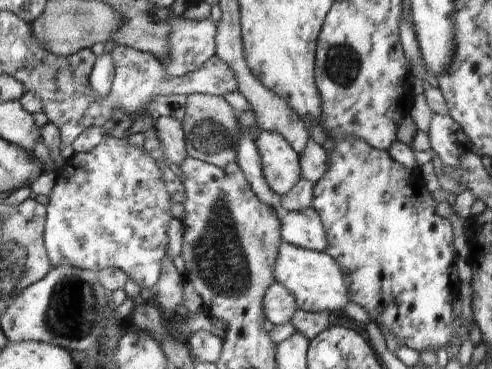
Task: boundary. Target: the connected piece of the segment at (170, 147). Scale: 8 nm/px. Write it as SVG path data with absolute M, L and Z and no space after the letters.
M159 117L154 126L165 158L169 163L180 166L180 162L188 155L182 122L173 117Z

